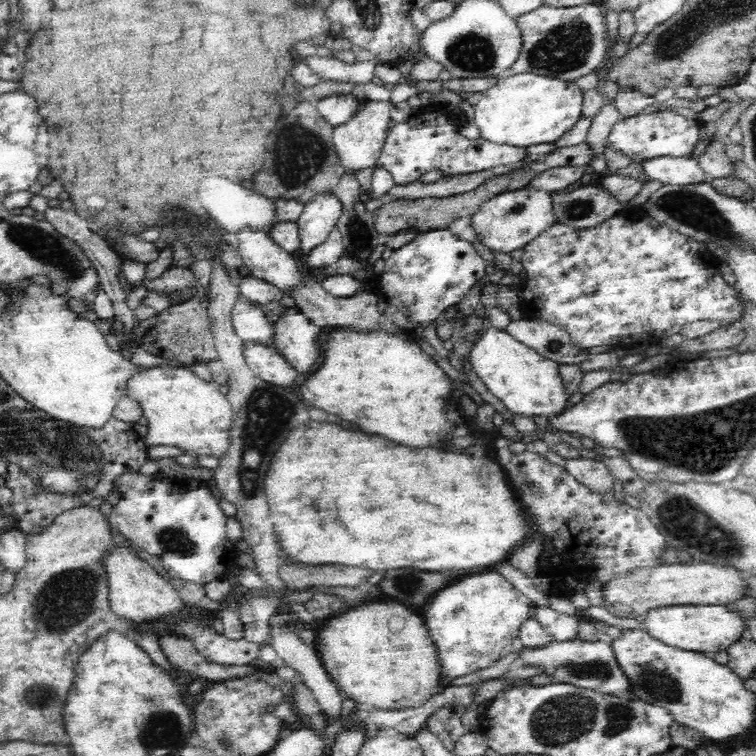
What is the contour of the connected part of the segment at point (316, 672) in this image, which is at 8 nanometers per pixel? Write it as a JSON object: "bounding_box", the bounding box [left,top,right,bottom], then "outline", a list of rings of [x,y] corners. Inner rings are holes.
{"bounding_box":[268,612,343,717],"outline":[[[288,612],[272,614],[268,622],[269,630],[271,630],[271,645],[277,652],[277,656],[282,658],[284,663],[290,665],[293,670],[298,670],[302,673],[305,684],[314,693],[316,700],[320,703],[322,712],[326,713],[328,717],[338,717],[342,712],[341,704],[343,701],[340,697],[338,687],[325,671],[323,664],[318,658],[315,646],[301,642],[299,636],[295,633],[296,628],[292,624],[291,619],[292,615]]]}

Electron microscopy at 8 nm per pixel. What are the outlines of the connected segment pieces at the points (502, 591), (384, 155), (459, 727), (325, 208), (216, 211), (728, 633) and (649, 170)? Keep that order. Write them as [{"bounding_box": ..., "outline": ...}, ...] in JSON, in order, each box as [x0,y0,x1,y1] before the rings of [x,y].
[{"bounding_box":[420,570,534,678],"outline":[[[496,570],[464,574],[450,586],[437,590],[420,610],[436,643],[442,664],[442,676],[458,678],[487,668],[500,657],[510,654],[512,640],[518,638],[519,626],[530,618],[534,604],[514,584]]]},{"bounding_box":[376,105,525,184],"outline":[[[431,105],[415,112],[407,121],[392,123],[385,134],[376,165],[390,171],[394,183],[408,184],[431,170],[442,170],[446,175],[475,173],[493,167],[512,165],[525,157],[524,148],[494,144],[482,137],[468,140],[457,133],[457,124],[455,115],[441,105]]]},{"bounding_box":[425,701,469,751],"outline":[[[448,701],[427,718],[425,726],[440,737],[446,749],[452,751],[456,739],[469,731],[460,721],[466,710],[466,705],[458,701]]]},{"bounding_box":[296,190,343,255],"outline":[[[334,190],[318,191],[310,201],[303,203],[303,207],[296,221],[301,238],[299,250],[307,255],[313,246],[324,242],[328,233],[337,226],[343,207]]]},{"bounding_box":[200,176,274,232],"outline":[[[208,176],[200,182],[200,202],[202,206],[208,210],[208,214],[222,222],[226,228],[226,232],[236,232],[239,228],[248,226],[252,229],[270,230],[274,225],[273,200],[266,198],[260,194],[256,194],[251,188],[244,188],[228,178],[222,176]]]},{"bounding_box":[637,603,744,653],"outline":[[[682,603],[650,607],[637,619],[642,622],[646,632],[664,644],[702,653],[727,650],[738,637],[744,635],[740,613],[726,605],[685,605]]]},{"bounding_box":[642,158,711,185],"outline":[[[656,158],[650,162],[642,162],[642,167],[650,180],[659,182],[662,185],[704,184],[711,182],[699,161],[690,158]]]}]

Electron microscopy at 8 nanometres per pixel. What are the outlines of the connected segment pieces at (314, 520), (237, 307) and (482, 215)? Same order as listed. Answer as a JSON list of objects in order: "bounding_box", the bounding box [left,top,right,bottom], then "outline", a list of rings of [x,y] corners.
[{"bounding_box":[264,420,524,572],"outline":[[[310,420],[304,424],[294,426],[288,436],[278,446],[276,454],[268,465],[268,472],[264,478],[264,492],[269,502],[269,518],[273,524],[275,544],[278,546],[278,554],[285,562],[291,562],[293,566],[328,566],[335,564],[340,566],[365,567],[370,570],[394,570],[394,568],[415,568],[422,572],[442,572],[442,570],[466,570],[466,568],[480,568],[480,566],[492,566],[498,560],[506,560],[508,554],[520,546],[524,540],[524,518],[520,518],[520,506],[515,494],[509,490],[508,480],[490,454],[465,455],[454,454],[445,450],[434,448],[414,448],[404,446],[398,442],[392,442],[388,438],[376,436],[376,434],[364,434],[354,432],[348,428],[342,428],[332,422],[318,422]]]},{"bounding_box":[230,300,273,345],"outline":[[[235,300],[230,312],[233,329],[243,340],[273,345],[272,322],[255,303]]]},{"bounding_box":[472,187,554,253],"outline":[[[522,187],[487,200],[472,218],[477,239],[494,252],[509,253],[523,248],[528,241],[552,226],[554,211],[552,211],[551,194],[552,192],[540,192]]]}]

